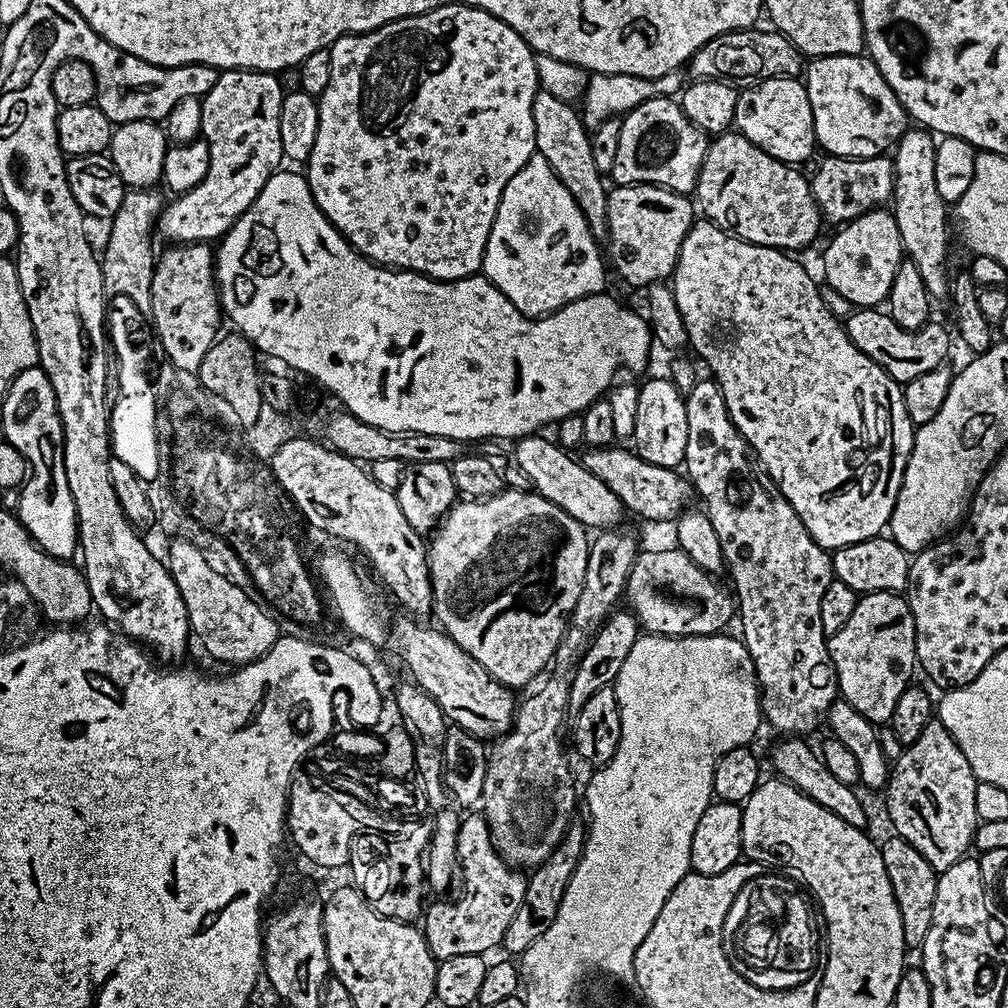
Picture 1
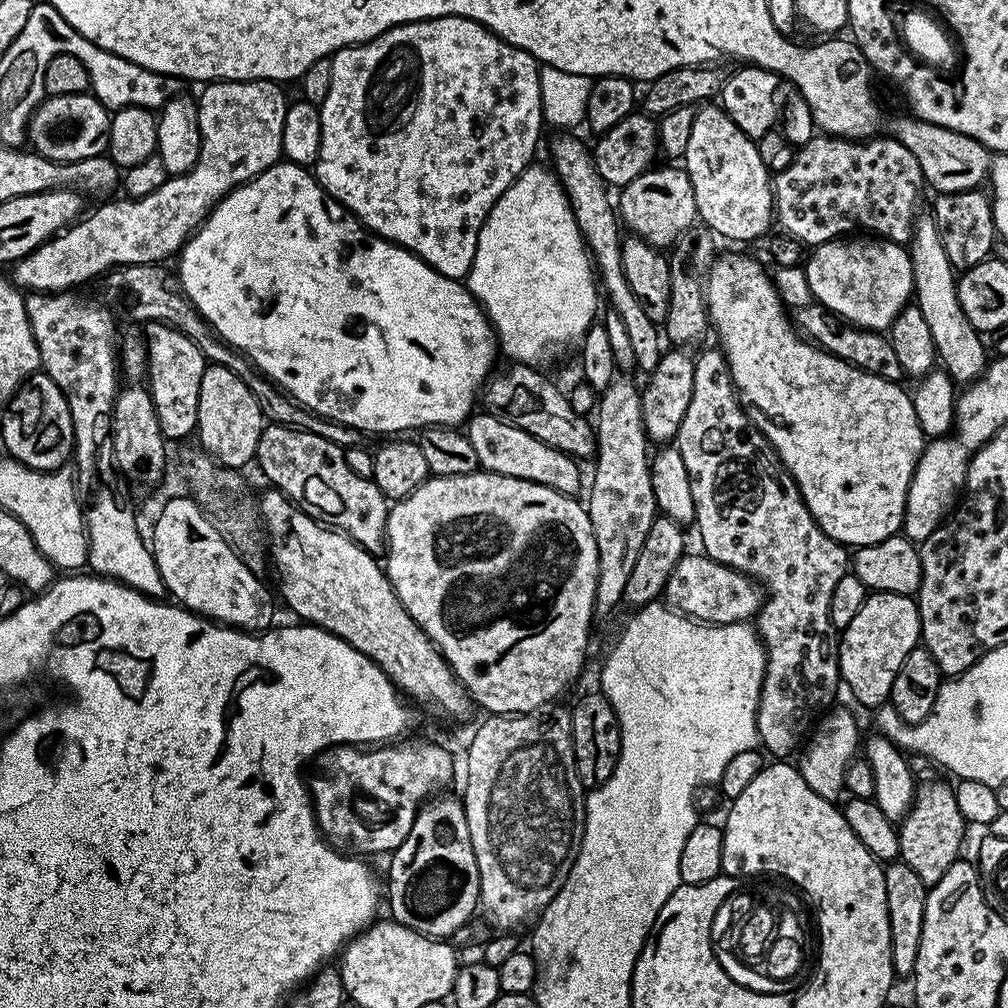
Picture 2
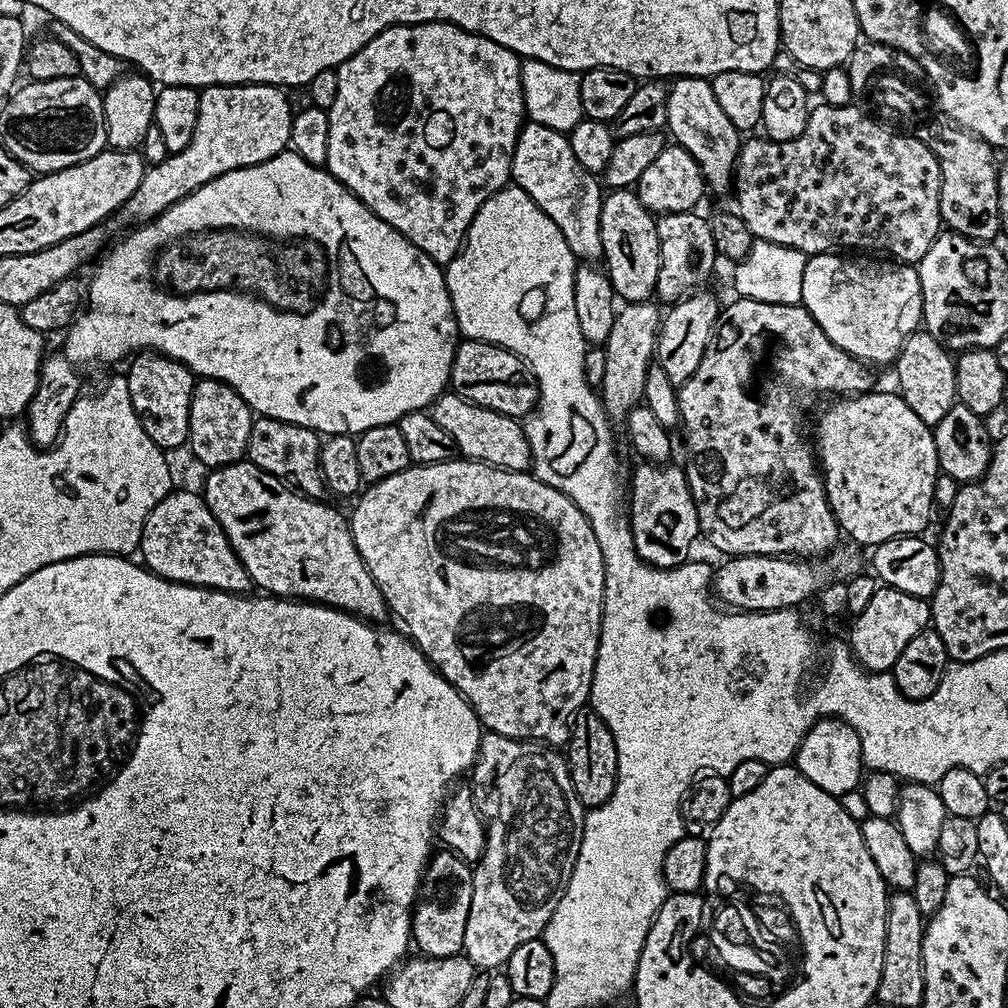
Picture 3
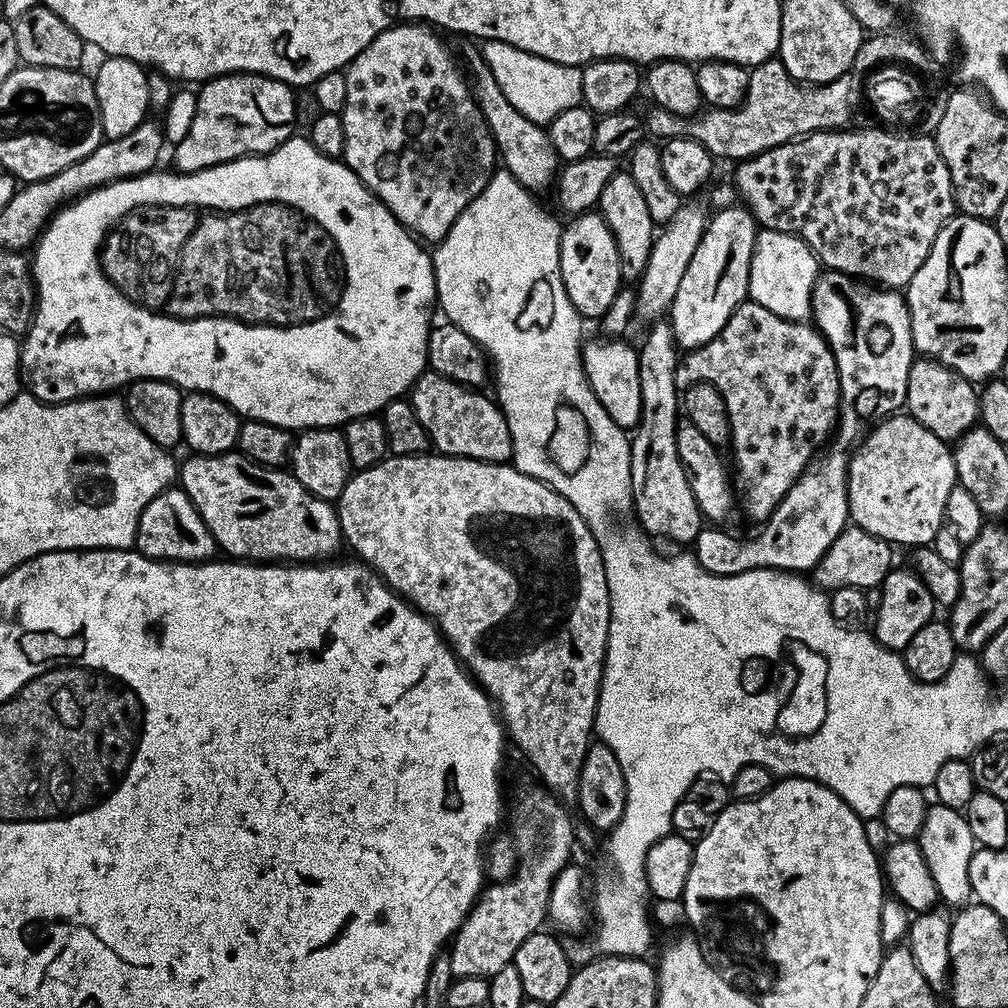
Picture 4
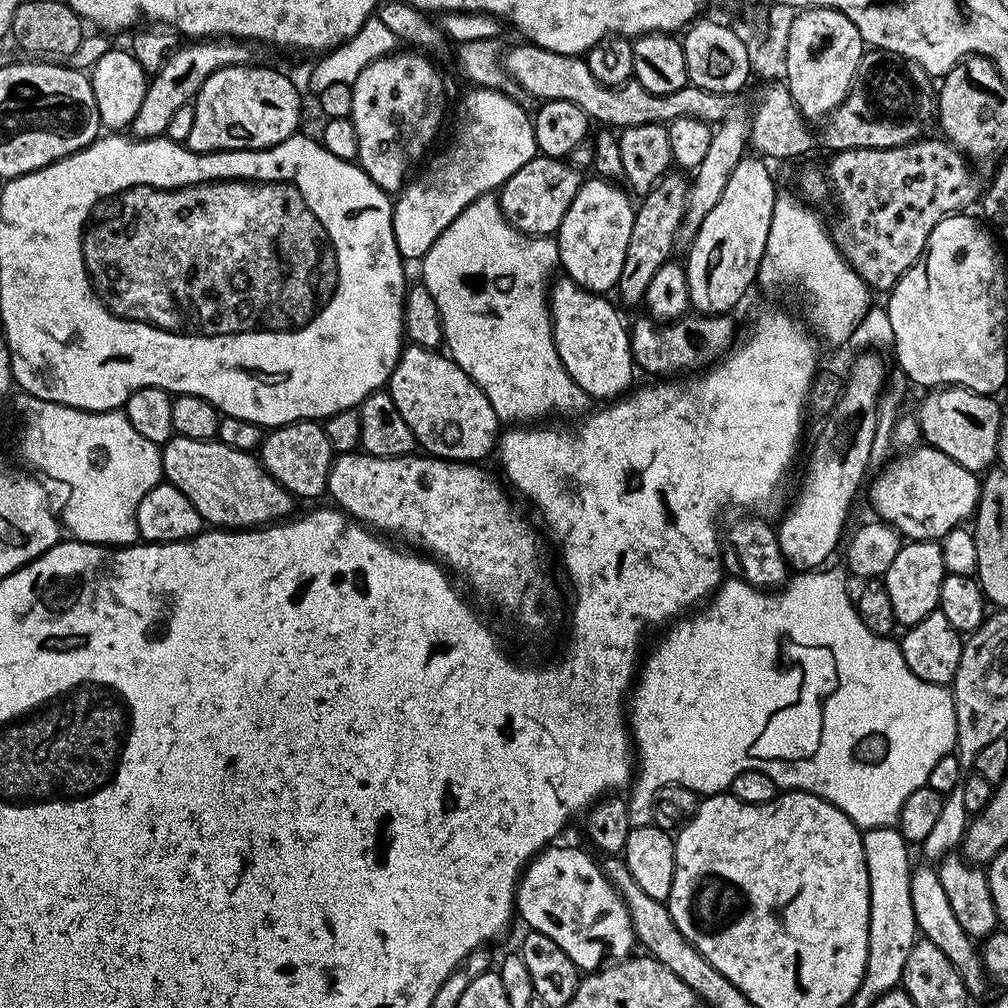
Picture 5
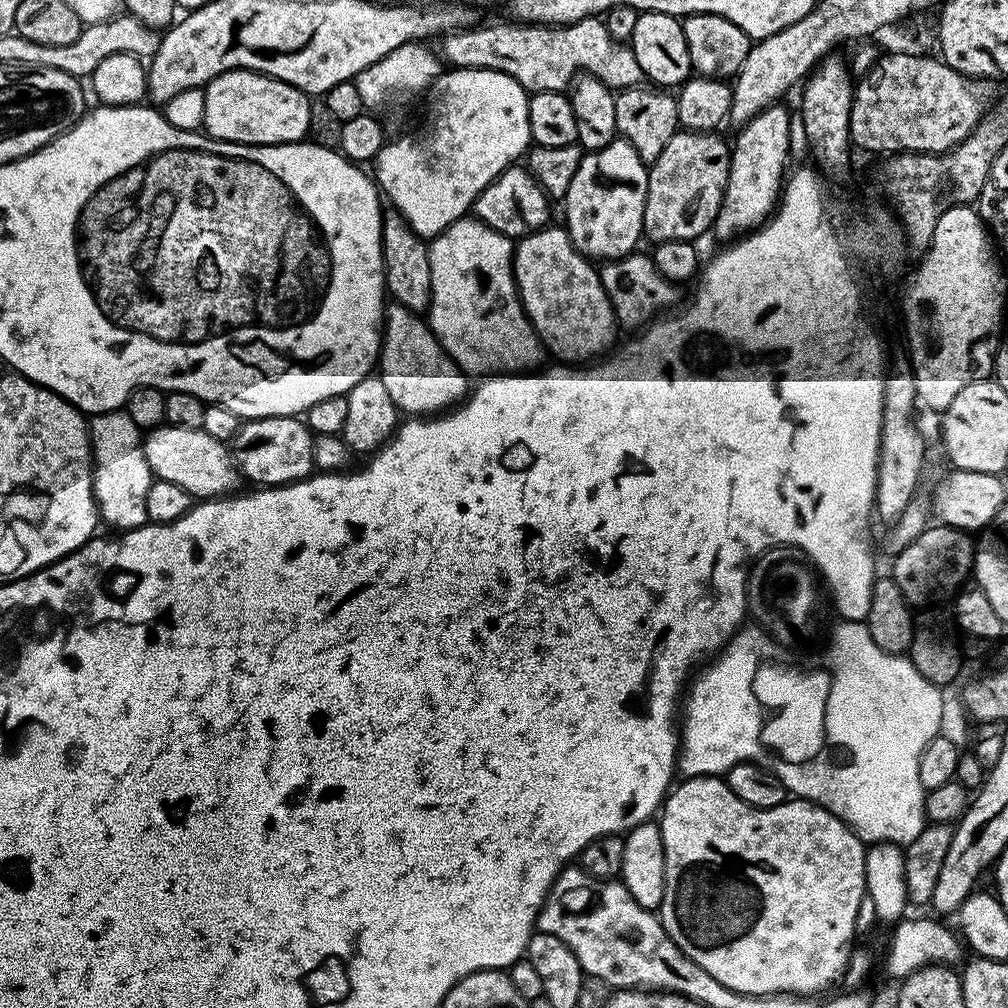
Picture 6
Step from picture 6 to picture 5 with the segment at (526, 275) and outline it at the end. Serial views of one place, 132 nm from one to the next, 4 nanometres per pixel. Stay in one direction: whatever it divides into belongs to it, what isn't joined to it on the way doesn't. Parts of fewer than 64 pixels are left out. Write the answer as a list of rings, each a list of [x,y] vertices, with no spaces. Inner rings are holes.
[[[569,278],[553,279],[550,284],[552,337],[562,358],[562,366],[593,401],[612,402],[633,387],[632,338],[629,325],[607,295],[588,292]]]

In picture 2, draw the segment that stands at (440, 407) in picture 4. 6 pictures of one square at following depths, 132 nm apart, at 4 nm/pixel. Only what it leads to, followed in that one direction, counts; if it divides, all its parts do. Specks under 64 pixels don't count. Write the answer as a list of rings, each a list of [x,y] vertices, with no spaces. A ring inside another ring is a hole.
[[[476,414],[467,421],[466,435],[470,446],[474,446],[474,454],[478,454],[478,462],[483,471],[550,486],[570,497],[577,495],[576,491],[580,488],[580,468],[576,464],[579,463],[565,452],[546,446],[546,442],[534,438],[534,434],[526,434],[526,430],[499,420],[497,416]]]

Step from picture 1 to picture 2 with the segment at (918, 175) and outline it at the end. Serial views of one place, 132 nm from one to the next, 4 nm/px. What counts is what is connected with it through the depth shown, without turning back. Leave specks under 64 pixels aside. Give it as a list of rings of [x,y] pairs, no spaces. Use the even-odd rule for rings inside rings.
[[[931,214],[921,215],[917,219],[912,229],[910,255],[914,306],[922,310],[922,318],[926,318],[930,334],[934,338],[939,363],[957,385],[967,386],[983,374],[990,356],[986,351],[985,337],[977,332],[970,318],[966,318],[958,302],[956,289],[958,272],[952,267],[950,258],[946,258],[942,238],[938,238],[936,220]],[[984,348],[986,353],[984,353]]]

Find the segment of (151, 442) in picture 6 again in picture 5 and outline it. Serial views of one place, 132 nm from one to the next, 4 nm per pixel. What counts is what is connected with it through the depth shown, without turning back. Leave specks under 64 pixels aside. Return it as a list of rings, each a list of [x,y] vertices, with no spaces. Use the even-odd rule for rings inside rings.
[[[173,435],[172,439],[163,445],[160,457],[164,467],[164,480],[178,490],[182,490],[182,494],[186,494],[190,502],[194,502],[194,510],[198,510],[205,525],[243,530],[267,526],[293,515],[294,497],[266,471],[253,453],[234,450],[230,446],[221,444],[219,439],[195,440]]]

